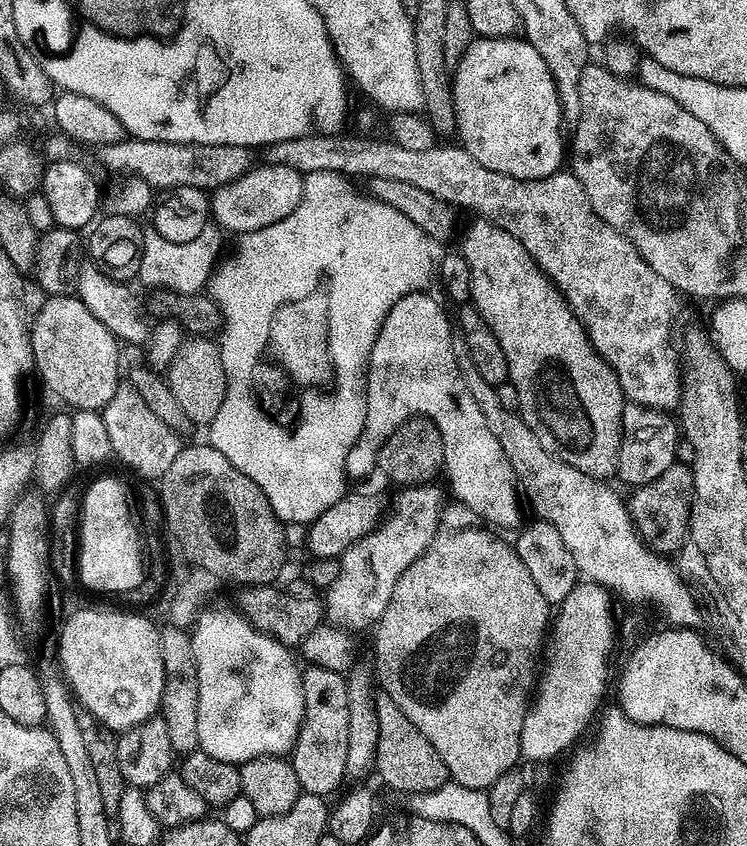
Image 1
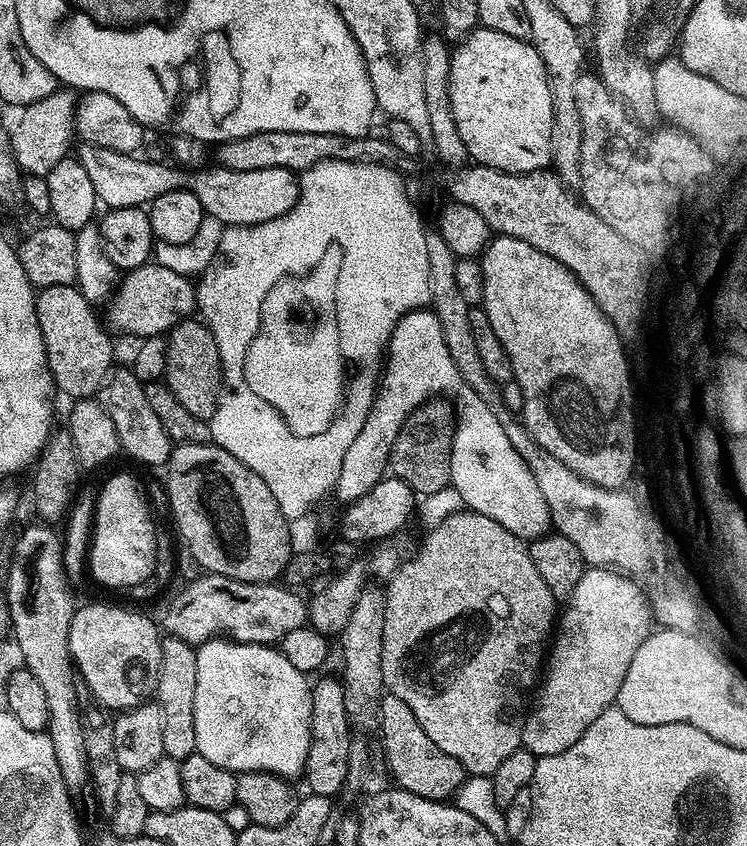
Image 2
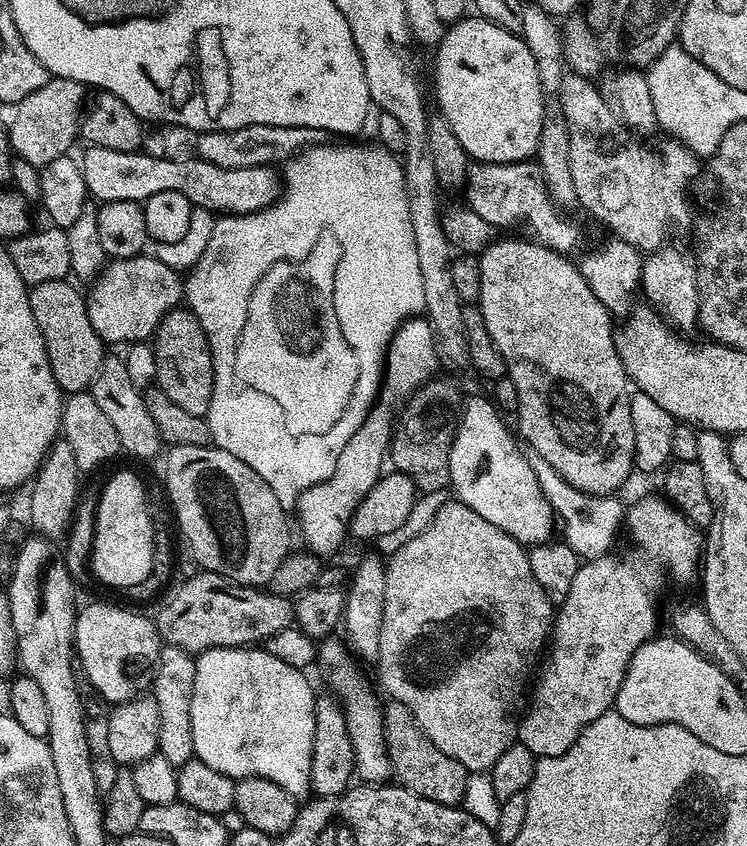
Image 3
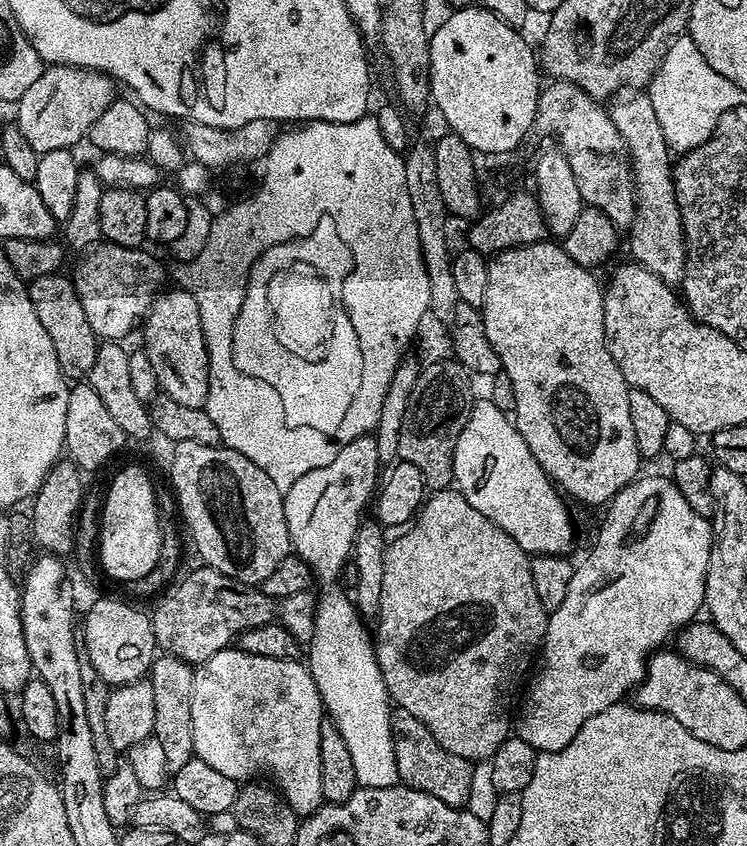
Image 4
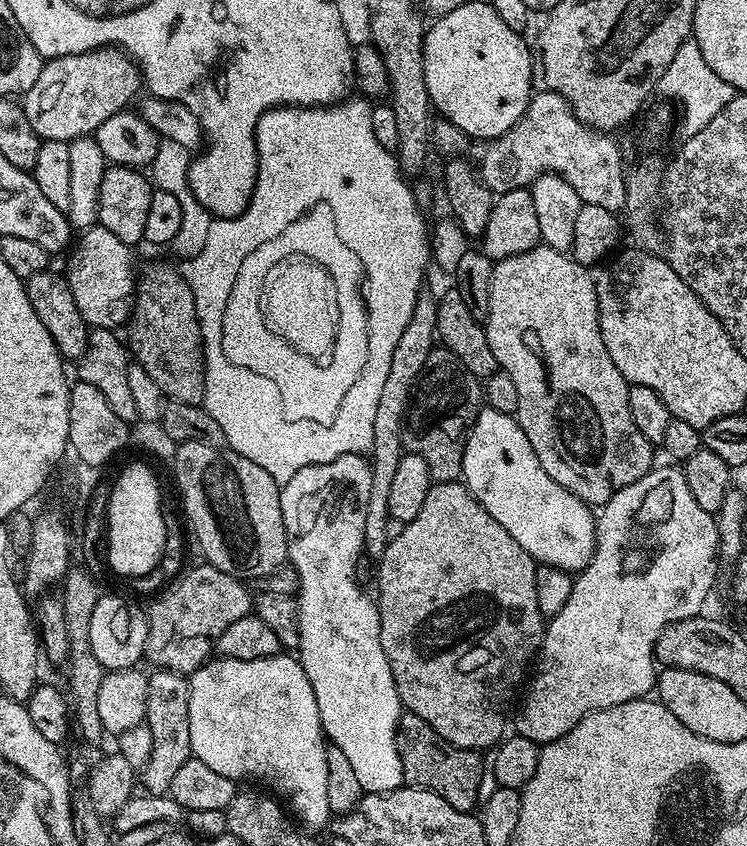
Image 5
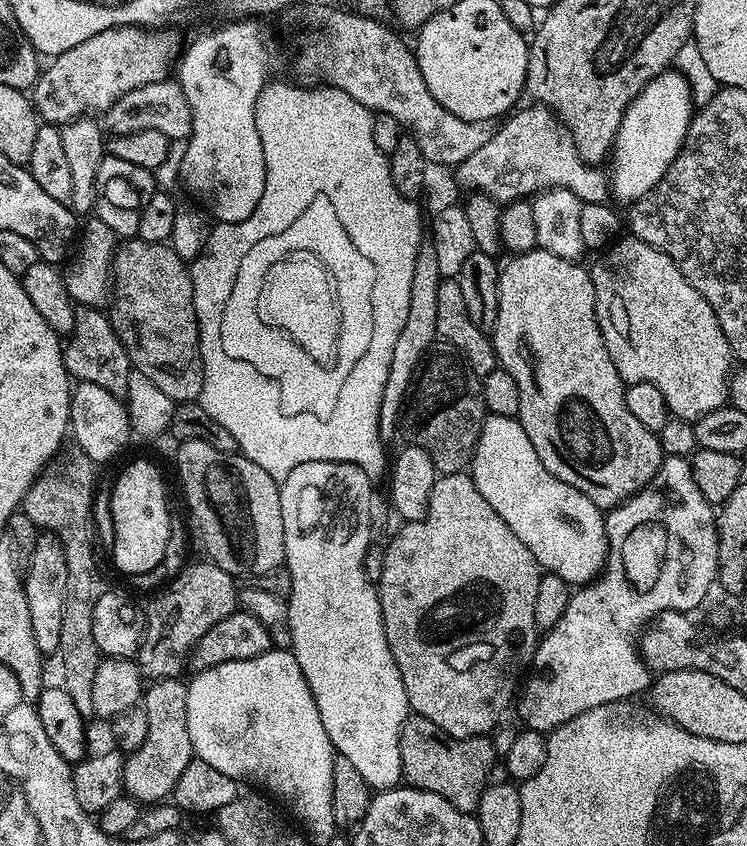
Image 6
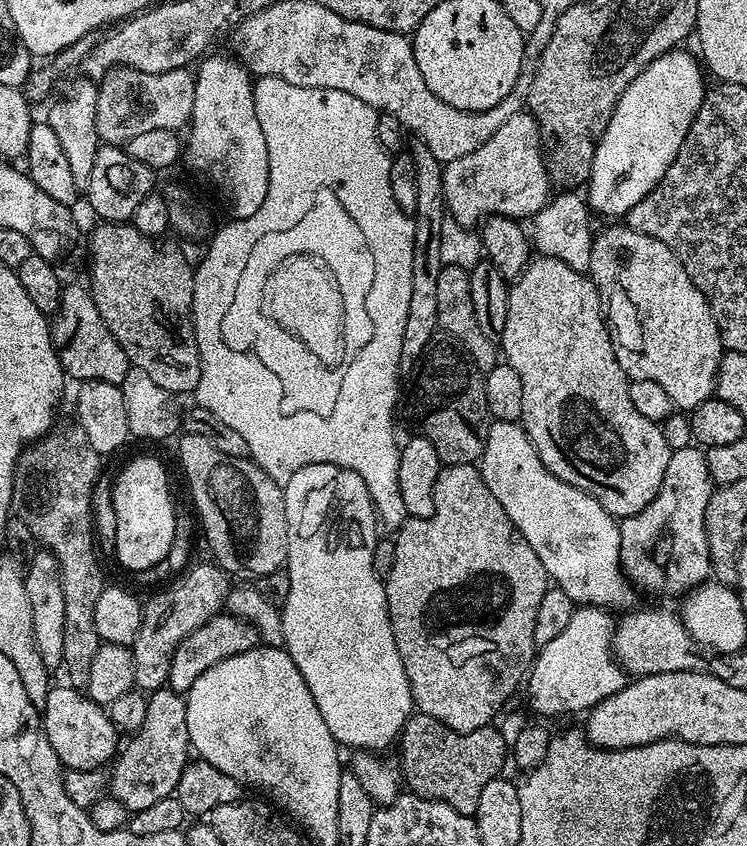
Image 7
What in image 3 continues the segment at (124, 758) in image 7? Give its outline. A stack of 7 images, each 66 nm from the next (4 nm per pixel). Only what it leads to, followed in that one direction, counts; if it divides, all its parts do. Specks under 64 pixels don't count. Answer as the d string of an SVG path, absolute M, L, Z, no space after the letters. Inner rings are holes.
M171 646L161 647L160 656L156 659L156 674L152 677L150 685L150 695L158 702L158 755L174 766L184 764L194 756L194 726L190 726L190 698L194 690L195 673L196 662L193 653Z

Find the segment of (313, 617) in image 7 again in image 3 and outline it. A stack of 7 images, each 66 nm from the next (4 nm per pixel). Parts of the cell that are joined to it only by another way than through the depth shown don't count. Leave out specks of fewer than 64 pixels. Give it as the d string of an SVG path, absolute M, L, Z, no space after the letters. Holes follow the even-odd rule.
M424 318L405 320L404 325L396 331L388 347L380 394L377 396L375 404L372 405L372 409L369 410L368 416L362 422L362 426L358 426L358 430L354 430L354 438L350 438L350 442L346 442L346 446L342 446L342 454L338 454L336 472L330 474L330 478L326 478L318 486L302 493L300 501L295 506L295 515L298 514L302 519L308 520L307 547L315 552L317 556L327 558L327 556L334 555L339 550L344 536L346 540L349 535L348 523L352 521L352 515L358 506L358 502L362 502L362 498L379 482L382 473L385 471L386 457L390 452L392 433L398 420L398 413L420 388L423 388L429 380L437 375L436 367L439 364L442 364L442 353L436 342L436 331L432 329L431 324ZM328 638L319 645L318 664L324 667L324 676L333 693L344 705L344 717L350 734L350 742L354 746L356 759L355 775L361 781L370 784L383 784L392 776L392 767L388 751L384 745L384 713L381 701L376 701L376 696L368 686L360 684L360 668L356 656L349 651L343 639Z

